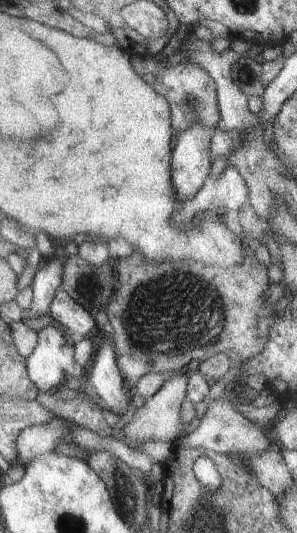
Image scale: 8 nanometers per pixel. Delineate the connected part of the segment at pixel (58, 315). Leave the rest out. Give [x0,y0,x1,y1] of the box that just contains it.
[50,288,97,338]

